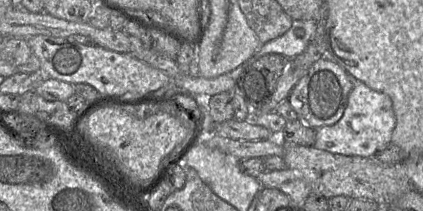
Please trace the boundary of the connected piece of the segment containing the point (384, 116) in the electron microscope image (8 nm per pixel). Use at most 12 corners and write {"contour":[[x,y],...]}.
{"contour":[[352,78],[341,119],[313,147],[373,157],[391,143],[391,98]]}

